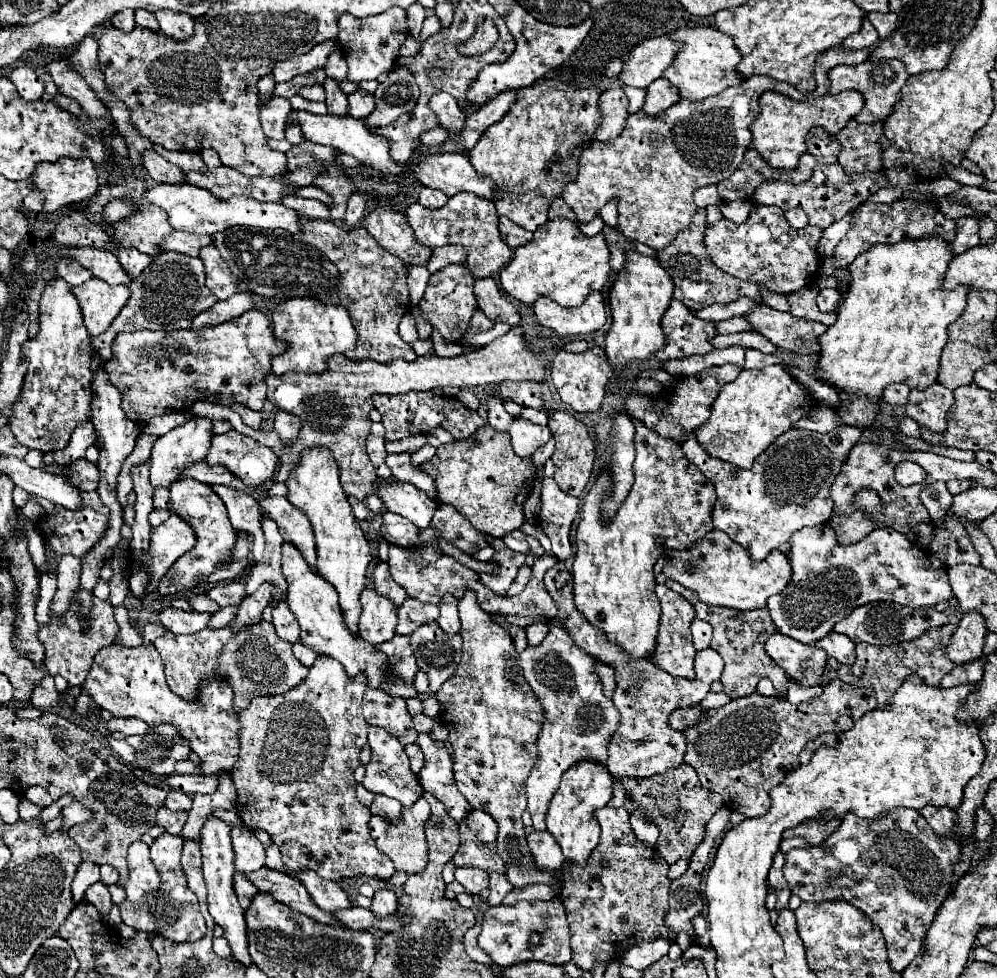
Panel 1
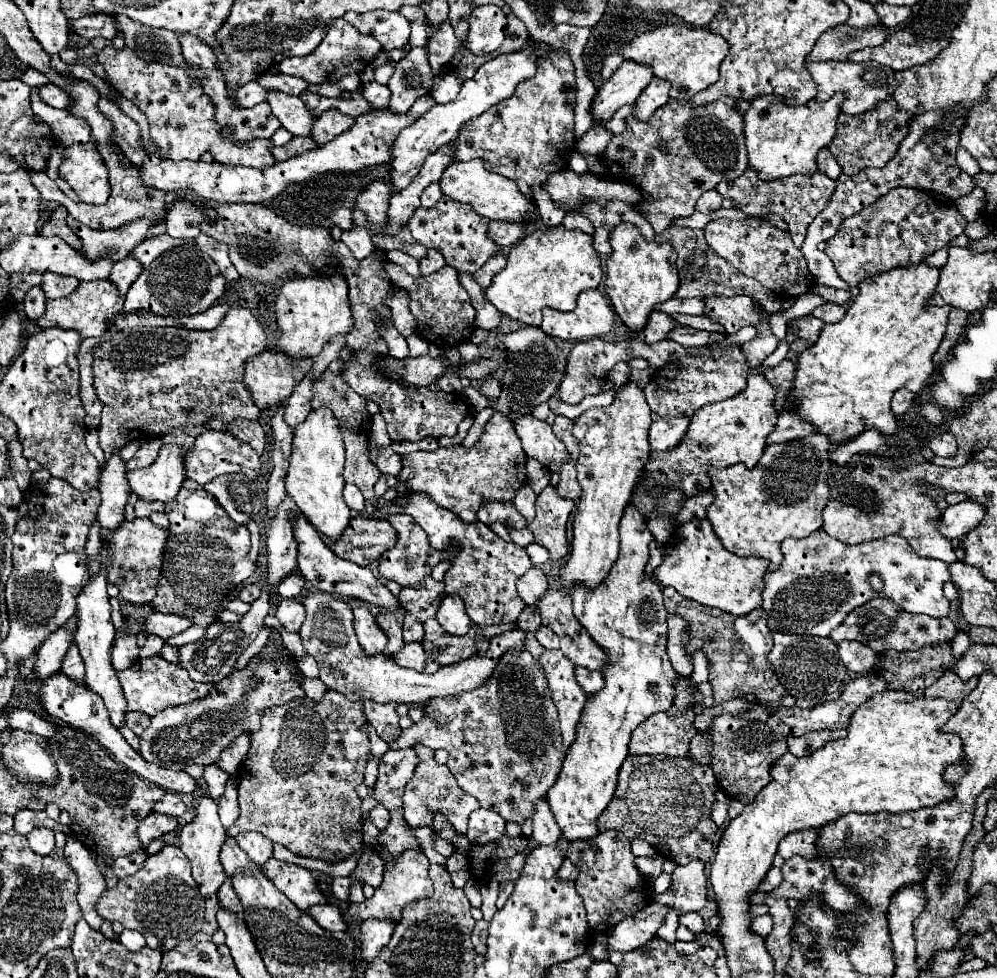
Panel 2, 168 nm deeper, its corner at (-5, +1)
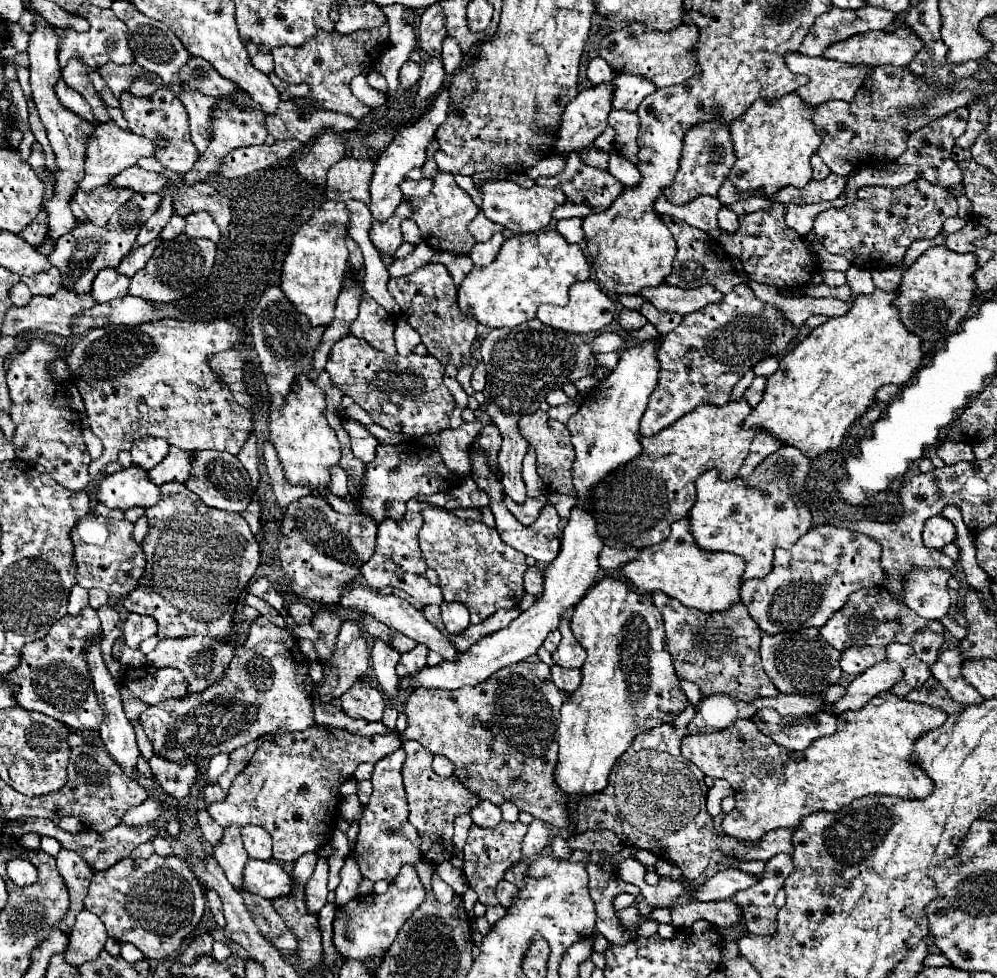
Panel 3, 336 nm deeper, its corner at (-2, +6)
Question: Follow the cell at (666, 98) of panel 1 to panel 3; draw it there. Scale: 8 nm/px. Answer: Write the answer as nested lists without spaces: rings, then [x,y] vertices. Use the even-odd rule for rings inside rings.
[[[631,74],[615,76],[611,80],[611,86],[613,86],[611,106],[615,110],[627,110],[627,112],[635,112],[637,106],[643,102],[643,98],[655,90],[655,86],[647,78]]]

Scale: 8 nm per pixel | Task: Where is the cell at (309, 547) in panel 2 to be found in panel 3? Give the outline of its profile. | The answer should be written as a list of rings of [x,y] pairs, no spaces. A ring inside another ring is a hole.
[[[351,586],[349,590],[343,592],[341,604],[343,604],[343,606],[355,606],[355,608],[359,608],[361,612],[365,612],[365,614],[373,616],[375,620],[383,622],[385,626],[399,630],[401,634],[413,638],[413,640],[419,642],[419,644],[425,644],[425,646],[427,646],[429,650],[433,650],[433,652],[439,652],[439,654],[441,654],[445,660],[449,660],[449,662],[451,662],[451,660],[457,662],[457,658],[459,658],[459,652],[457,652],[455,646],[447,640],[447,636],[445,636],[439,628],[435,628],[431,622],[427,622],[427,618],[423,618],[423,612],[417,610],[417,608],[413,608],[407,600],[401,600],[401,598],[397,598],[397,596],[393,596],[393,594],[381,596],[379,592],[375,592],[375,590],[371,590],[371,588]]]

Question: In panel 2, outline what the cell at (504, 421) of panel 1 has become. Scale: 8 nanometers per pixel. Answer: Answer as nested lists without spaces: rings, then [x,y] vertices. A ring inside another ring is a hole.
[[[486,379],[482,383],[482,389],[480,389],[488,399],[498,399],[498,395],[502,393],[502,385],[496,381],[496,379]]]

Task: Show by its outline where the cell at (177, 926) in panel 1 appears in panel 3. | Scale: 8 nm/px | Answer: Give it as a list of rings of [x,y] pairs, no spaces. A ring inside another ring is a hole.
[[[157,856],[147,860],[123,858],[115,866],[95,872],[83,900],[85,910],[97,914],[107,934],[117,942],[131,942],[145,958],[165,960],[197,930],[205,914],[205,892],[181,856]]]

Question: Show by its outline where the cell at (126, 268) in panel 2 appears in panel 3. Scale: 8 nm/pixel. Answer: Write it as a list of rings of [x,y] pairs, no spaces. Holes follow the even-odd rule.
[[[103,270],[97,274],[93,288],[91,288],[91,296],[95,298],[97,304],[101,302],[109,302],[113,298],[123,298],[129,290],[129,278],[119,274],[117,270]]]

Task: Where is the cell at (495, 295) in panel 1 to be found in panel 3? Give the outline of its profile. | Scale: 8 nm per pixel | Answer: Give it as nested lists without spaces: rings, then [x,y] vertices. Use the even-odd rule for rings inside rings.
[[[493,234],[493,238],[487,240],[487,242],[477,242],[477,246],[471,250],[473,264],[475,266],[487,266],[489,262],[493,262],[495,254],[499,252],[503,242],[505,242],[503,234]]]

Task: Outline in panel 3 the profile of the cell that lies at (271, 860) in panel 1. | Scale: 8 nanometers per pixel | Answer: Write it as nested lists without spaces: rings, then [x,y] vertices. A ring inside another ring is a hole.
[[[247,860],[243,868],[243,890],[261,898],[281,898],[291,892],[291,878],[275,860]]]

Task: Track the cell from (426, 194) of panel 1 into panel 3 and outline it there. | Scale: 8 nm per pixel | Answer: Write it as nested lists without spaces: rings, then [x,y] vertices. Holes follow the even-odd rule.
[[[421,178],[421,180],[403,180],[401,182],[401,192],[405,196],[427,196],[431,192],[433,180],[431,178]]]

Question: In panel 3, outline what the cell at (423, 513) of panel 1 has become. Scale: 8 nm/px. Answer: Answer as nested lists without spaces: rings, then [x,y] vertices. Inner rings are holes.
[[[427,508],[421,512],[425,518],[419,530],[419,544],[427,566],[433,568],[441,582],[443,600],[461,602],[471,612],[471,624],[479,624],[495,614],[499,608],[517,608],[525,590],[523,574],[527,570],[525,554],[507,546],[497,530],[475,520],[461,520],[443,508]]]

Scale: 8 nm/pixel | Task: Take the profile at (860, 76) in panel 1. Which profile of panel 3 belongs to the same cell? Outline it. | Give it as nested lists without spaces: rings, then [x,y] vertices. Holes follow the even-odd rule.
[[[791,52],[785,58],[787,68],[795,74],[805,74],[809,78],[809,82],[801,88],[795,90],[795,94],[805,102],[805,104],[823,104],[827,100],[847,100],[851,102],[855,92],[863,86],[863,80],[867,76],[867,66],[851,66],[851,64],[841,64],[835,60],[827,60],[827,58],[811,58],[811,56],[803,56],[799,52]]]

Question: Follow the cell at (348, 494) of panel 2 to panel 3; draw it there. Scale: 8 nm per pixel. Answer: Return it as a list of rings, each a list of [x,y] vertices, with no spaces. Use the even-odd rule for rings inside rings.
[[[337,464],[331,468],[331,484],[329,484],[331,494],[345,498],[349,494],[349,484],[347,484],[347,474],[345,470],[341,470]]]

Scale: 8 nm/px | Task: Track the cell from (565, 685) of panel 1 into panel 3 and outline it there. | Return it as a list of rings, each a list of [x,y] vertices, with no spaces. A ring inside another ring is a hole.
[[[533,820],[529,824],[529,832],[527,836],[523,838],[523,846],[521,846],[521,854],[523,858],[529,858],[529,856],[537,856],[543,852],[543,848],[547,848],[551,842],[551,836],[549,836],[549,826],[541,820]]]

